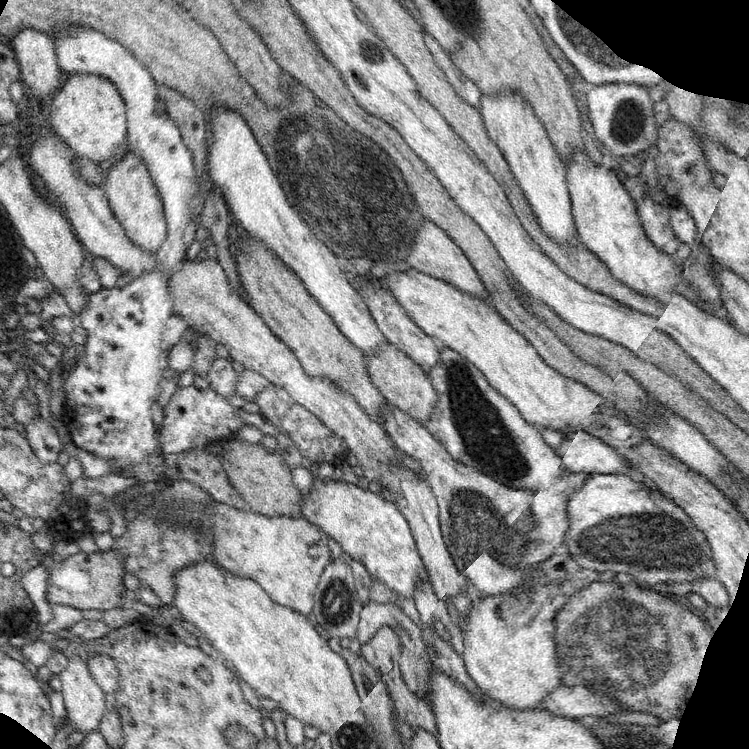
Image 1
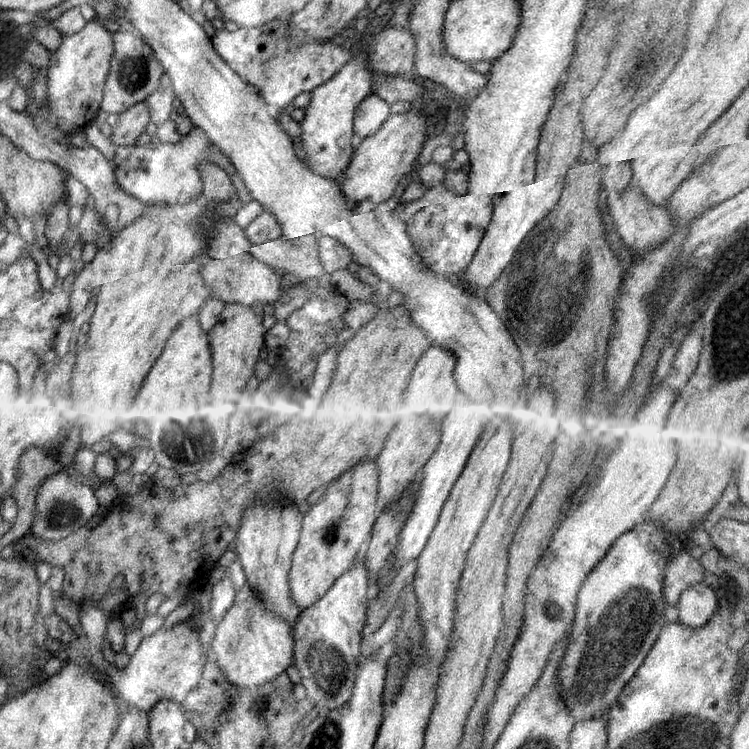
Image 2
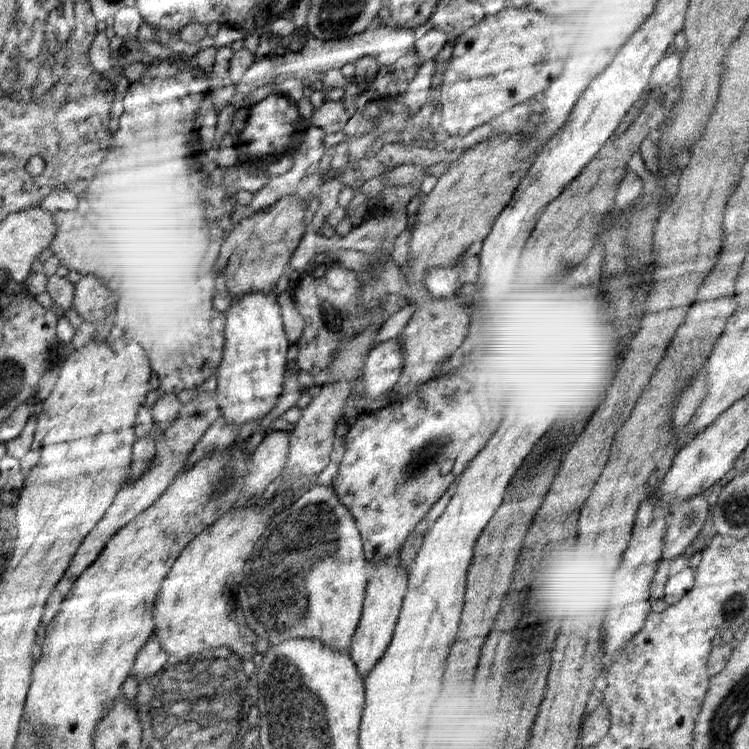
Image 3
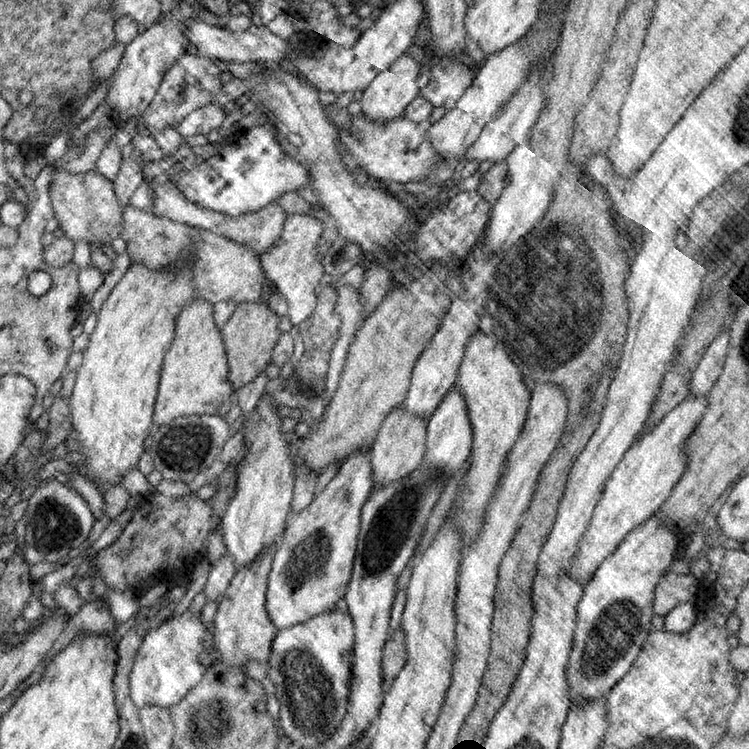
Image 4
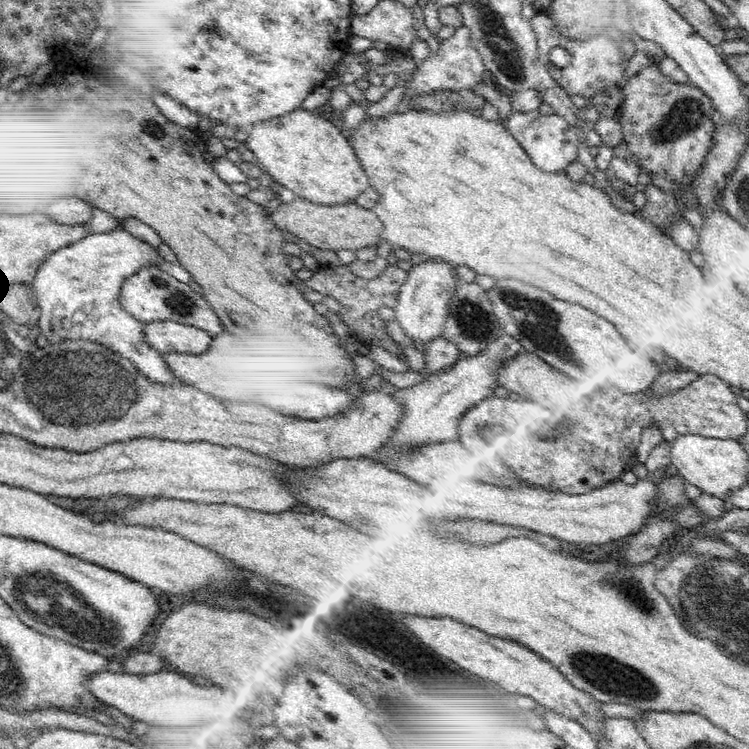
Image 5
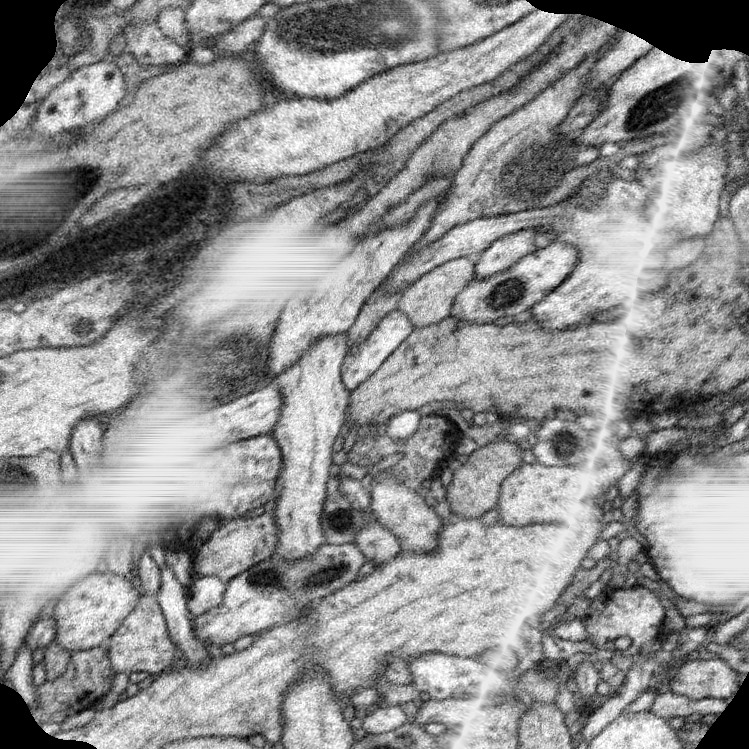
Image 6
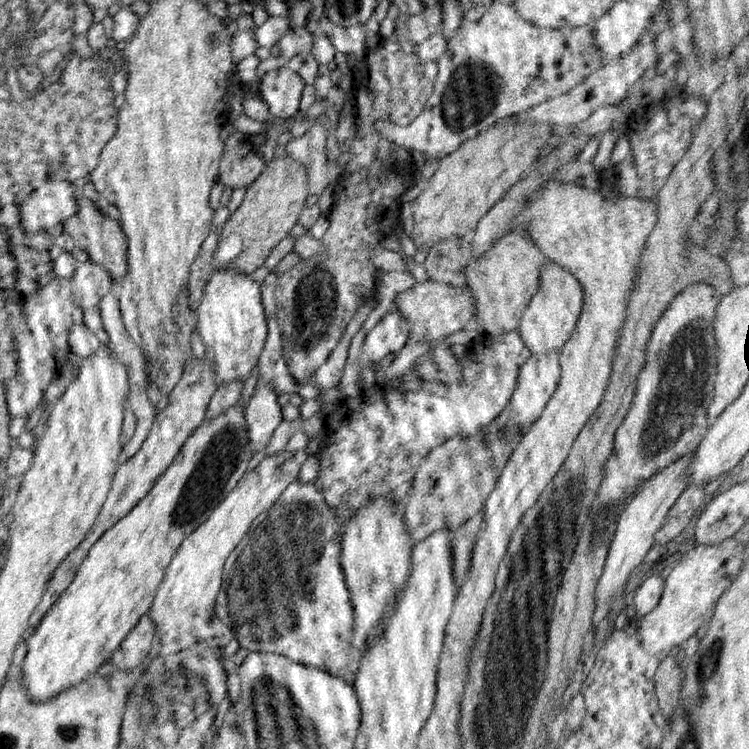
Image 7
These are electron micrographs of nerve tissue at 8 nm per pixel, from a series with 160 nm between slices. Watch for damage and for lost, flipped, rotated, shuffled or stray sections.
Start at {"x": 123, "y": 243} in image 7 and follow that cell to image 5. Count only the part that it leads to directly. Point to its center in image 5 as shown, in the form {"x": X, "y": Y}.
{"x": 581, "y": 8}

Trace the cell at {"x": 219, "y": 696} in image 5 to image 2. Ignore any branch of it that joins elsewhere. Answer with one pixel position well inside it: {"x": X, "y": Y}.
{"x": 697, "y": 606}

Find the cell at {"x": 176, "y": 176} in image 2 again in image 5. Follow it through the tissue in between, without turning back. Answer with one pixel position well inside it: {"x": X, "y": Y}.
{"x": 551, "y": 144}

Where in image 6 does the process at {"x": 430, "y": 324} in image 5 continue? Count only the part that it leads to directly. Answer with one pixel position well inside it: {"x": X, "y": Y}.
{"x": 403, "y": 511}

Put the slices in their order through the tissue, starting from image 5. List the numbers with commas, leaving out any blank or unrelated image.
5, 6, 2, 4, 1, 3, 7

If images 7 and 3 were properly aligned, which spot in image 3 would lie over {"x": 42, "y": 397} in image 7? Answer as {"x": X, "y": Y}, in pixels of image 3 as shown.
{"x": 30, "y": 408}

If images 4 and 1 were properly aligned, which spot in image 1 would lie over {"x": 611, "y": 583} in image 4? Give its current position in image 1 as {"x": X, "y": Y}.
{"x": 632, "y": 279}

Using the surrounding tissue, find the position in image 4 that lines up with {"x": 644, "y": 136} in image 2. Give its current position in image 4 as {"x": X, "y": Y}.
{"x": 636, "y": 122}

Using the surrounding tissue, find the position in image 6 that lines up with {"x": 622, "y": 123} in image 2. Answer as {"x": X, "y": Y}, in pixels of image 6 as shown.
{"x": 32, "y": 448}

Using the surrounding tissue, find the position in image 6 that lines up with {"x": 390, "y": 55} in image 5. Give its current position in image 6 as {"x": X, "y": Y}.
{"x": 612, "y": 594}

